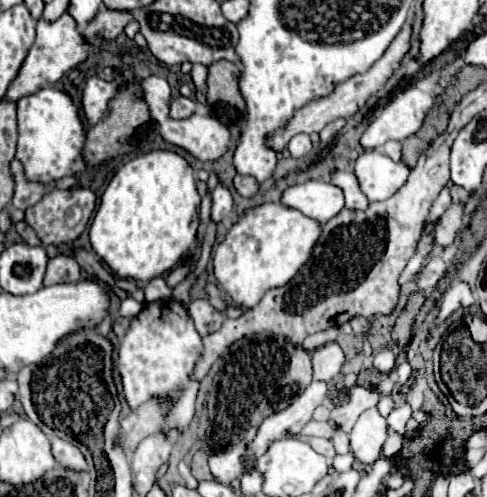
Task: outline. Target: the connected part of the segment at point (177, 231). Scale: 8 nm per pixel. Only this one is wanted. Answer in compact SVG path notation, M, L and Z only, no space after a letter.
M165 149L137 155L107 185L89 229L91 247L119 277L151 281L175 267L195 245L199 203L193 167L185 157Z

